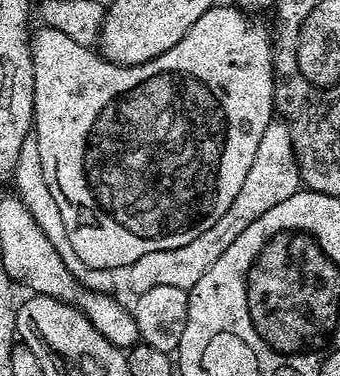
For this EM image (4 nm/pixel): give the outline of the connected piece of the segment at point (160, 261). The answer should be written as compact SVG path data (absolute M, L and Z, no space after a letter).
M274 122L263 130L263 139L255 150L255 159L251 161L251 170L247 170L247 178L239 194L235 194L235 202L227 206L227 214L215 222L215 226L203 230L199 238L187 242L187 246L175 246L175 250L154 250L152 254L143 254L134 264L127 269L129 275L129 288L133 294L140 294L151 290L155 286L179 286L186 290L195 286L211 266L215 266L216 260L223 255L223 250L255 222L271 210L271 206L279 206L291 194L302 191L301 171L295 158L295 150L291 142L291 130L284 122Z

